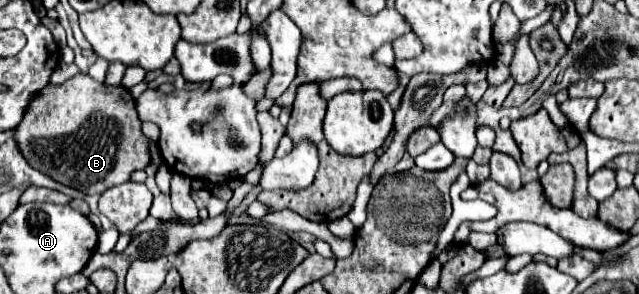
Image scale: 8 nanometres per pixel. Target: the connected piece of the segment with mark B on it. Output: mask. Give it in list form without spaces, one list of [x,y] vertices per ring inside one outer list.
[[[76,74],[66,84],[46,86],[38,94],[16,128],[16,142],[20,144],[24,158],[32,162],[32,168],[84,194],[102,194],[104,190],[130,180],[134,170],[144,170],[148,166],[150,148],[140,126],[142,122],[128,88],[98,84],[88,74]]]

